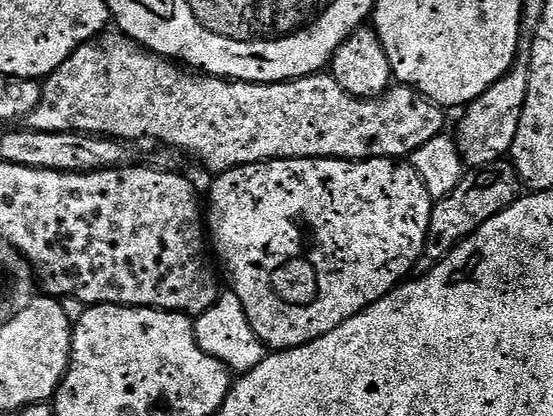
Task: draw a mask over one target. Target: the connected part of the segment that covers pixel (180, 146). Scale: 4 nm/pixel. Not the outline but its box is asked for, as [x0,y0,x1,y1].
[26,30,445,174]

